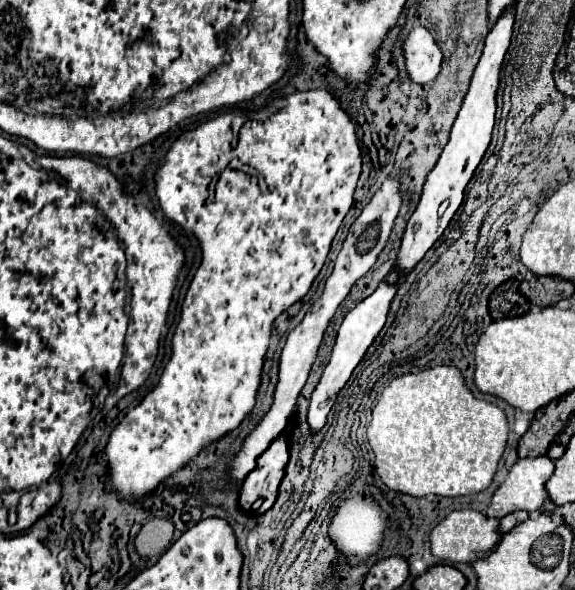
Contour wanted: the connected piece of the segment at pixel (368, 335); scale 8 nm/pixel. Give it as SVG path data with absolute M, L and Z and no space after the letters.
M381 283L367 299L363 299L353 311L349 311L349 315L345 315L339 331L337 331L337 341L333 345L333 351L331 351L331 359L329 363L325 365L325 371L321 375L321 381L317 383L315 391L311 393L311 403L309 403L309 409L307 409L307 423L309 423L309 433L315 435L323 429L325 421L327 421L327 413L331 411L331 405L337 397L337 393L341 391L341 387L347 383L347 379L351 377L353 369L359 365L359 361L363 359L367 347L373 343L373 339L379 335L379 331L383 329L385 325L385 319L387 319L387 313L389 313L389 305L391 305L391 299L395 297L399 285L387 285L387 283Z

